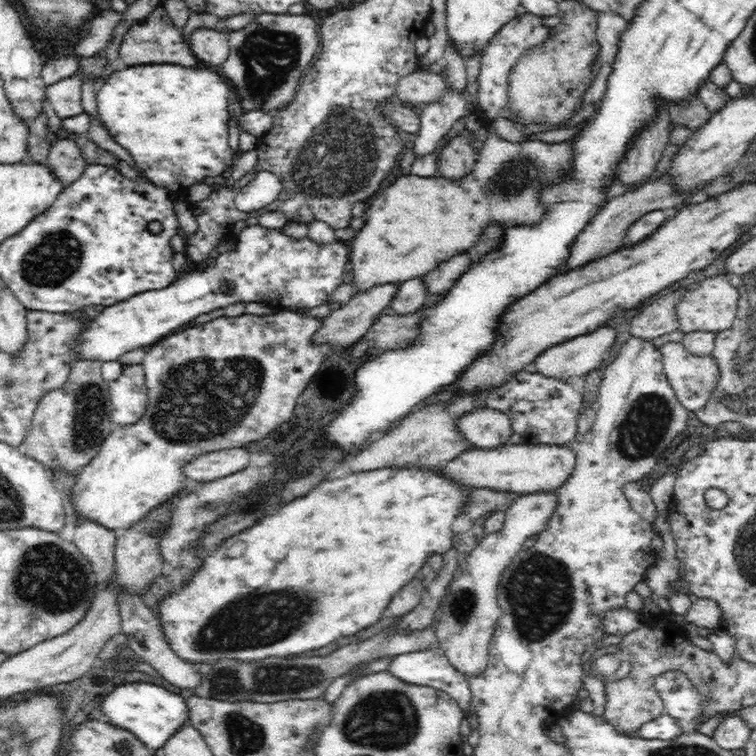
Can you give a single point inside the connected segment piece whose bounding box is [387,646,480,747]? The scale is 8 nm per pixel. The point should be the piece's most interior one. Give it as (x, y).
(431, 667)

